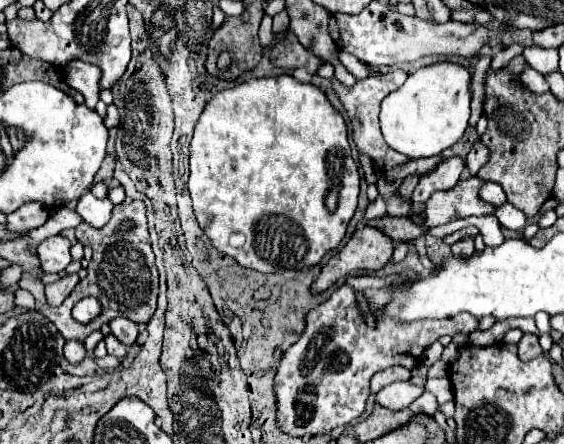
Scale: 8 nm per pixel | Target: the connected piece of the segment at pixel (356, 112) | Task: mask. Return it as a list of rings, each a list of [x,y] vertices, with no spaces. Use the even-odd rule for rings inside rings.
[[[395,70],[395,72],[389,72],[389,74],[371,74],[369,78],[359,80],[353,88],[345,88],[343,84],[335,82],[335,78],[331,80],[333,82],[333,88],[335,88],[337,96],[339,96],[339,100],[343,102],[347,114],[351,116],[351,122],[353,122],[353,140],[357,144],[357,150],[361,154],[367,154],[377,164],[379,172],[389,172],[395,166],[407,162],[407,158],[403,158],[403,154],[391,150],[383,142],[383,136],[381,136],[381,130],[379,130],[379,106],[381,106],[383,98],[387,94],[395,92],[405,80],[407,80],[407,74],[403,70]]]

